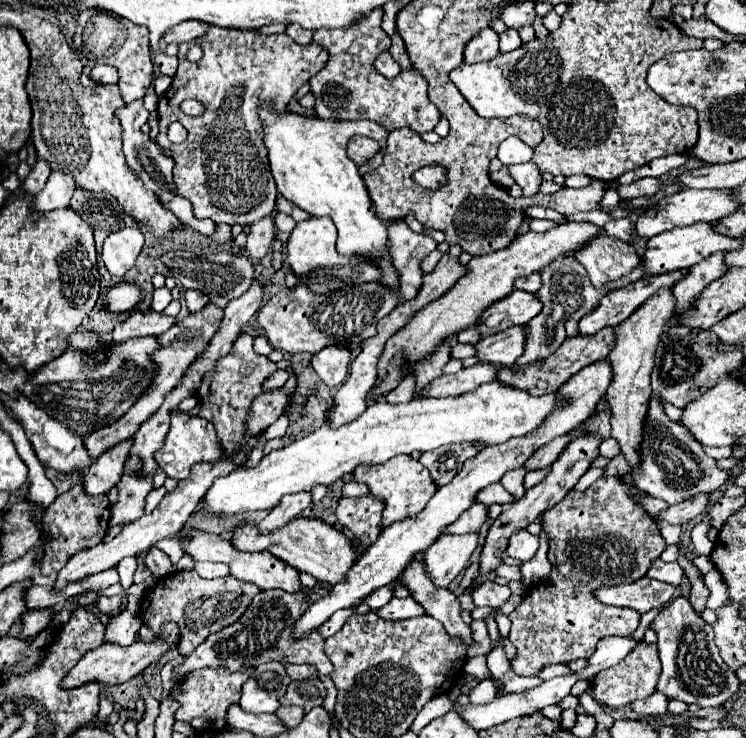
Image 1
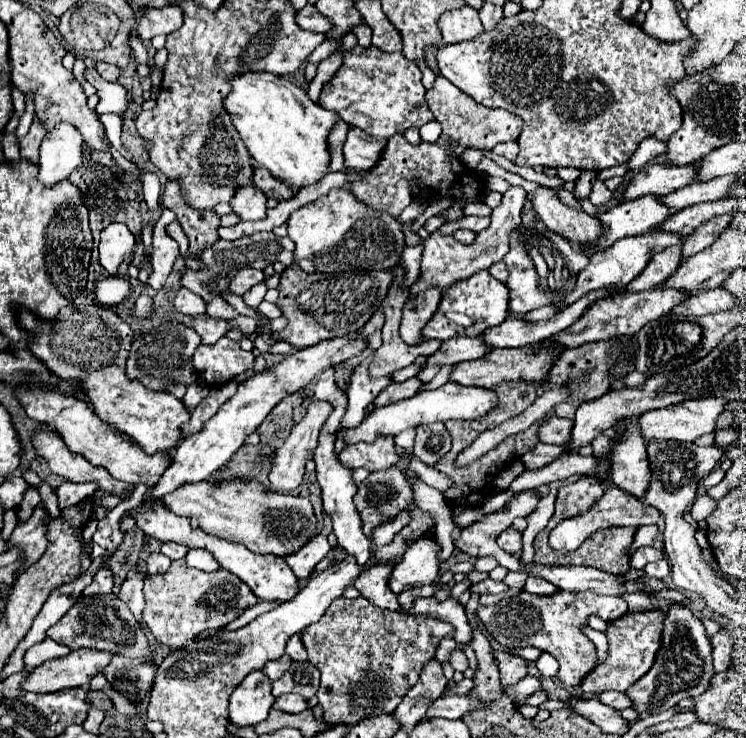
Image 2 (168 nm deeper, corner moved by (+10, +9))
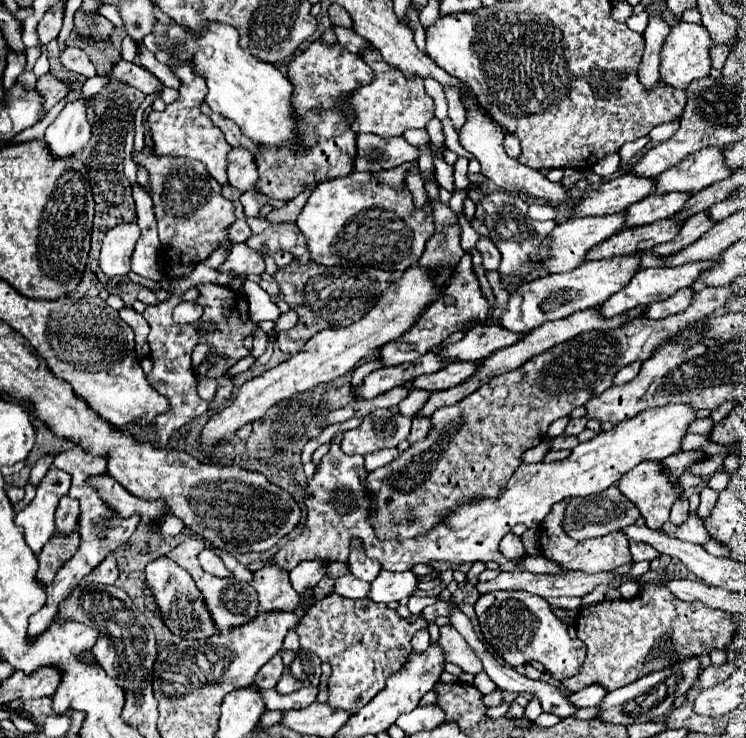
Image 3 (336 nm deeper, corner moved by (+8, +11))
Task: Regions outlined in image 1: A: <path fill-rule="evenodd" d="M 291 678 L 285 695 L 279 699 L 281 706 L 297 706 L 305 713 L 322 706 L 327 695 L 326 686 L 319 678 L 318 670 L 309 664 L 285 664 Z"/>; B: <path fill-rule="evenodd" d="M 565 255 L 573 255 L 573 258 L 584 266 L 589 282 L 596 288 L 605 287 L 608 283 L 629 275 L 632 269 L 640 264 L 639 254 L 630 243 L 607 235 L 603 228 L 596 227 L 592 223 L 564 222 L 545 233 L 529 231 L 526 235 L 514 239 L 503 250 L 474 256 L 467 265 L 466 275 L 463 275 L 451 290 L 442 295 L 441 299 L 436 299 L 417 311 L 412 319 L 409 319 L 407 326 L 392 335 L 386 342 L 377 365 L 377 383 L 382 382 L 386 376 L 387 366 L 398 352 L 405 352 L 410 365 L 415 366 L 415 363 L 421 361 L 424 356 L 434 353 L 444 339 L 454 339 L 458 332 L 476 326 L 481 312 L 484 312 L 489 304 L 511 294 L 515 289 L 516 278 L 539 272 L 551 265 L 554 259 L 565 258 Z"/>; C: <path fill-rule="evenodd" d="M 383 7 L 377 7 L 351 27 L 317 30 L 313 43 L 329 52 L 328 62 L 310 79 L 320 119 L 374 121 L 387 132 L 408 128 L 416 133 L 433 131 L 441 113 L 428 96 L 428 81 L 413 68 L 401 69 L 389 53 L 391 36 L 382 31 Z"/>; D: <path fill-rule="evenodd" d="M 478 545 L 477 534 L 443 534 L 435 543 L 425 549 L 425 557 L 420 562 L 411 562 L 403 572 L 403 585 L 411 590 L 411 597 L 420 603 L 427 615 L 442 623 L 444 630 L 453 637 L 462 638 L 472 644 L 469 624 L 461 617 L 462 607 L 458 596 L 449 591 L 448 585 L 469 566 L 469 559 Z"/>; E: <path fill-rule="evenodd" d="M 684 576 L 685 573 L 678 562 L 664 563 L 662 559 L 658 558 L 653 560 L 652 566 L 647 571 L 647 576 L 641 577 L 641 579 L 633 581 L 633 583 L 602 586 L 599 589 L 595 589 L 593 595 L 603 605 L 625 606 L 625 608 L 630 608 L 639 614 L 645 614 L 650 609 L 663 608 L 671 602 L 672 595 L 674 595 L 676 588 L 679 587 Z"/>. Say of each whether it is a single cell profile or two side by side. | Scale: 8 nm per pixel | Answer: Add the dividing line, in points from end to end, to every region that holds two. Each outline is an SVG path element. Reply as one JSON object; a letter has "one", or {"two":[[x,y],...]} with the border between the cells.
{"A":{"two":[[318,676],[313,675],[308,678],[291,680]]},"B":{"two":[[603,233],[593,237],[572,254]]},"C":{"two":[[388,50],[382,51],[375,58],[373,66],[388,78],[401,69]]},"D":{"two":[[423,559],[424,573],[431,582],[436,587],[446,588]]},"E":{"two":[[646,576],[668,582],[676,587]]}}

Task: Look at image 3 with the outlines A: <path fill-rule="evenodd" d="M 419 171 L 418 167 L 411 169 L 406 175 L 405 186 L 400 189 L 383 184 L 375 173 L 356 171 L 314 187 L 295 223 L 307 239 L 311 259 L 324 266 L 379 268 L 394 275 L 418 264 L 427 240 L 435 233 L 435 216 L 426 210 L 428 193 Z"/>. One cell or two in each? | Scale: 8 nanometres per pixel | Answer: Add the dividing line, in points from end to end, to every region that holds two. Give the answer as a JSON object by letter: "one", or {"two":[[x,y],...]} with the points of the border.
{"A":{"two":[[405,185],[412,196],[413,203],[417,207],[424,205]]}}

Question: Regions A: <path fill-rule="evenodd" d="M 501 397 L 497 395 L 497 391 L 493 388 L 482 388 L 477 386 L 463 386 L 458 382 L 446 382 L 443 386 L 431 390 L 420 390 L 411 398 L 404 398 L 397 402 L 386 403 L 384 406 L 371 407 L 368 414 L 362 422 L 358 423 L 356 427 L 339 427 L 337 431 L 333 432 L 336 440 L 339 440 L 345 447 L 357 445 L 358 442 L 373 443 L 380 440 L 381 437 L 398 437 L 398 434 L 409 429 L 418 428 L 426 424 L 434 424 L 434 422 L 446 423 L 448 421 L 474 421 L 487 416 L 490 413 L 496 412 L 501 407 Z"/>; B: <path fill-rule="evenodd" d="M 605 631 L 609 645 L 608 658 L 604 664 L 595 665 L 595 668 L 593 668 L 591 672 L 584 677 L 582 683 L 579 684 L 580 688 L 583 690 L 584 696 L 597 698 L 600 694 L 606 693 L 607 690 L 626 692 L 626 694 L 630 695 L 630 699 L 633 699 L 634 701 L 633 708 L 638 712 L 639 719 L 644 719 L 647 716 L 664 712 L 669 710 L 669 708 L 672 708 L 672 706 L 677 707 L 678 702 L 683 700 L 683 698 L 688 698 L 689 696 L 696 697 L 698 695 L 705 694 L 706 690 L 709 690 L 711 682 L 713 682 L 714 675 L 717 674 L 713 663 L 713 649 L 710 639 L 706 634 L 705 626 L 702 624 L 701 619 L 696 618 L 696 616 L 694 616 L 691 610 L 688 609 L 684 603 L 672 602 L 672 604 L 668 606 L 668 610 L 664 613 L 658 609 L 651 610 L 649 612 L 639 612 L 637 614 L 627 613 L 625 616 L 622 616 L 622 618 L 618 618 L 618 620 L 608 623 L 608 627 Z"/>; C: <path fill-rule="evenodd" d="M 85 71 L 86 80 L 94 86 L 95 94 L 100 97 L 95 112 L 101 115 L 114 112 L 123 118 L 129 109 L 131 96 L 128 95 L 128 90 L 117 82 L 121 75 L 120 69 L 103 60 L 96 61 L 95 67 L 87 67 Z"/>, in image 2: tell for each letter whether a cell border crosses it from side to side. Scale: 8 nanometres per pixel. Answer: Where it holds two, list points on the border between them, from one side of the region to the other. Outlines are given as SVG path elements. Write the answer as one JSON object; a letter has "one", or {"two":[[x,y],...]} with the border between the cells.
{"A":"one","B":{"two":[[663,613],[660,628],[660,645],[653,662],[646,673],[625,691]]},"C":{"two":[[95,67],[95,70],[103,79],[116,82]]}}

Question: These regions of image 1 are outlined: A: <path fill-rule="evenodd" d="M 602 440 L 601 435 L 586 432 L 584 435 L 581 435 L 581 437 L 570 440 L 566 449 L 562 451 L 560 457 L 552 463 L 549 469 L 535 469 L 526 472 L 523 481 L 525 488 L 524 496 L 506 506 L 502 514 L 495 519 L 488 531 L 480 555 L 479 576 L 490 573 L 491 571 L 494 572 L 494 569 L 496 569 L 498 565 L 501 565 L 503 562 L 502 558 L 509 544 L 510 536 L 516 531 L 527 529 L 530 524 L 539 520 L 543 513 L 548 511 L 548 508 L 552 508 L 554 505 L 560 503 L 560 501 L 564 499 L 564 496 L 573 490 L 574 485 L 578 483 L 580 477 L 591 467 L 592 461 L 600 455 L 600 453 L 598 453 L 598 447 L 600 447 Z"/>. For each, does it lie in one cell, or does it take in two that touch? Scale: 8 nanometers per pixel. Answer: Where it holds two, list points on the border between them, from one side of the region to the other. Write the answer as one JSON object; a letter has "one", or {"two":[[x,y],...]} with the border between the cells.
{"A":{"two":[[549,469],[540,482],[525,489]]}}

